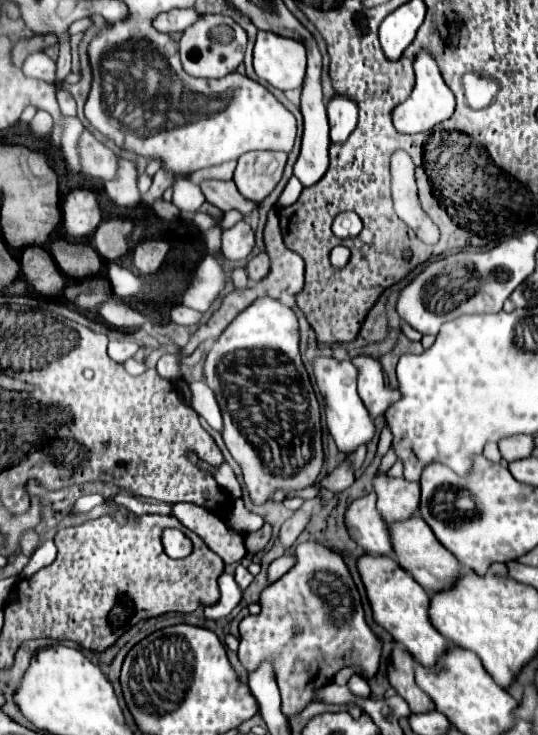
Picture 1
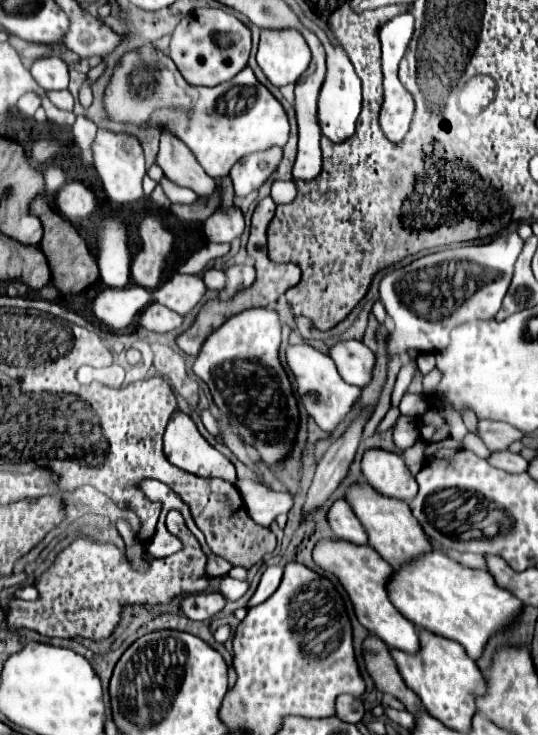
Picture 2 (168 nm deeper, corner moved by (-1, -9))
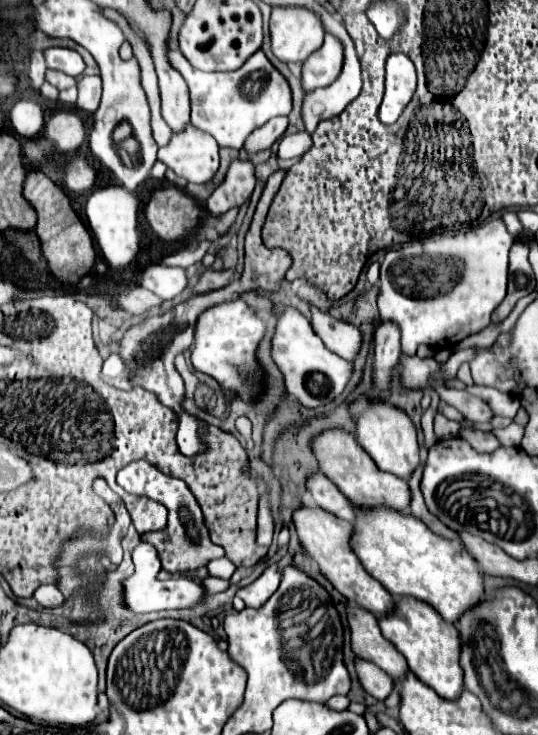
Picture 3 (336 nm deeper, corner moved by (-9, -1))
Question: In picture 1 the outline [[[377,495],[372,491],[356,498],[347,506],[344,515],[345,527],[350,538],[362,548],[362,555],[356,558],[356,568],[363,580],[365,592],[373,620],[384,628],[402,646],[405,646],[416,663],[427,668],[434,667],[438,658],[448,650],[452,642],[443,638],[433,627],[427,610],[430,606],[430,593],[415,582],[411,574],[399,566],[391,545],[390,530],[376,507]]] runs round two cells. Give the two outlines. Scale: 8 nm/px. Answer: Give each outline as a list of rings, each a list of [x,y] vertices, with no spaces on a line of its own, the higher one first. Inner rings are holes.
[[[374,491],[353,500],[345,510],[345,527],[350,538],[364,553],[376,556],[392,555],[390,530],[377,511],[376,500]]]
[[[363,552],[356,558],[356,568],[371,604],[373,620],[392,636],[393,641],[405,646],[416,663],[427,668],[434,667],[438,658],[448,650],[452,642],[443,638],[431,624],[427,613],[430,593],[399,566],[394,555],[376,556]]]

